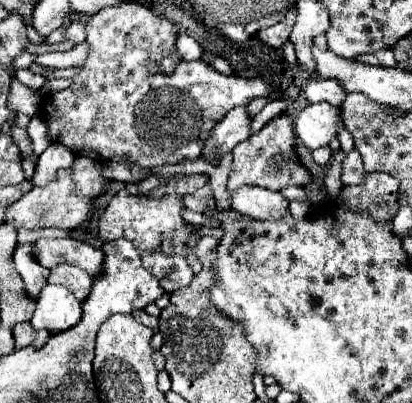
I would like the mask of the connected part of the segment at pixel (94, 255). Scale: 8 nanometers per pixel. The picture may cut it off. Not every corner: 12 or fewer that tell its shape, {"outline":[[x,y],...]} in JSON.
{"outline":[[74,238],[34,242],[42,266],[72,264],[100,276],[104,252]]}

